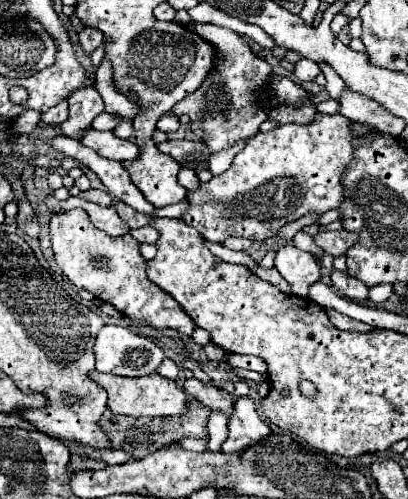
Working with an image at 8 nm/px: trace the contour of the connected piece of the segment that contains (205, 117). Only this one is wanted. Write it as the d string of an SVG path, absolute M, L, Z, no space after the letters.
M189 22L187 28L215 48L215 64L203 84L173 106L173 114L187 114L191 118L191 132L207 144L211 154L215 154L259 132L259 126L267 120L273 106L271 100L263 98L263 86L271 82L273 70L271 64L255 56L247 40L233 30L199 22Z

